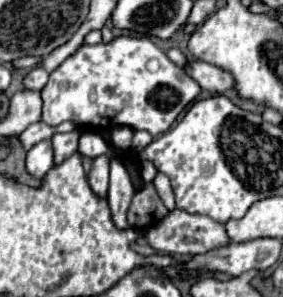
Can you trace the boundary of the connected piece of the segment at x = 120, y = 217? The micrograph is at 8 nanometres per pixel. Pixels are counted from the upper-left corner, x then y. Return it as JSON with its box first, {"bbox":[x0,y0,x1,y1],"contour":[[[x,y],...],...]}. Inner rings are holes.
{"bbox":[108,159,134,231],"contour":[[[118,159],[110,161],[110,189],[108,189],[108,207],[112,213],[112,221],[116,229],[126,231],[130,229],[126,221],[126,213],[130,209],[130,201],[134,197],[134,187],[130,181],[128,171]]]}

